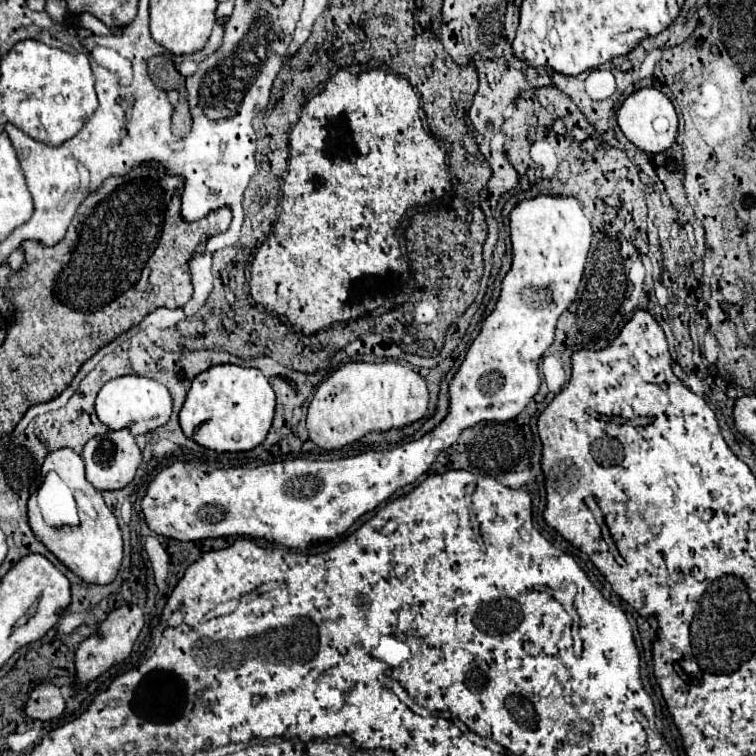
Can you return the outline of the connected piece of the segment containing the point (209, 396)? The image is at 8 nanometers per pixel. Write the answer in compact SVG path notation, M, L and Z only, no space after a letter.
M215 365L201 371L187 391L179 413L183 433L213 451L249 451L269 433L275 413L275 393L267 377L253 367Z

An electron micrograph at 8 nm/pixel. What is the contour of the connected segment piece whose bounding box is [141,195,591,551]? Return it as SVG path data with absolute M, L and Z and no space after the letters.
M537 195L533 199L521 199L517 201L517 205L511 209L509 213L509 219L511 219L511 245L513 245L513 261L511 261L511 269L509 273L503 277L501 281L501 295L497 299L497 305L495 309L485 317L483 325L481 325L481 333L475 337L475 341L471 343L469 351L467 351L467 357L465 361L461 363L459 371L455 373L455 377L451 379L449 383L449 411L447 411L447 417L435 427L431 429L429 433L425 433L421 439L415 439L415 441L409 441L405 445L397 446L391 451L365 451L365 453L359 453L359 455L353 455L353 457L345 457L344 459L337 460L308 460L302 457L293 459L286 459L277 462L271 462L262 464L261 467L229 467L227 469L213 469L205 463L173 463L169 467L165 467L147 487L147 493L141 501L141 511L143 511L143 517L145 517L145 523L147 527L157 533L157 535L165 535L165 537L171 537L171 539L177 539L177 541L199 541L199 539L211 539L211 537L233 537L233 535L245 535L245 537L253 537L253 539L267 539L271 541L273 545L277 547L285 547L285 549L305 549L309 543L313 541L325 541L325 539L333 539L333 537L339 537L343 535L351 525L353 521L357 521L363 513L367 511L373 511L379 503L387 501L399 487L405 487L409 483L413 483L419 475L423 475L429 465L435 461L435 457L439 455L439 451L451 447L457 437L461 435L463 429L479 423L479 421L511 421L515 419L523 409L525 405L529 403L529 399L537 393L539 389L539 375L537 375L537 363L541 359L541 355L547 351L547 347L553 343L553 335L555 335L555 323L559 319L559 315L563 311L567 311L567 307L575 301L577 297L577 289L579 289L579 283L581 283L581 275L583 275L583 267L585 267L585 259L587 259L587 253L589 253L589 243L591 243L591 221L585 217L583 209L581 209L581 203L575 199L575 197L561 197L561 195Z

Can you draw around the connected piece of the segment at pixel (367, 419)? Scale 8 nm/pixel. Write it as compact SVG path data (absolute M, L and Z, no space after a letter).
M395 361L347 363L327 377L315 391L307 409L309 439L321 449L339 449L369 431L387 431L411 425L427 415L429 393L425 379Z

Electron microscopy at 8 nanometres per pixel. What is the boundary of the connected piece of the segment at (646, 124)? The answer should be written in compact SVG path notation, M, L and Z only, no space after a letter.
M645 87L645 89L631 93L617 111L617 123L619 123L621 131L625 133L625 137L635 147L639 147L641 151L647 151L647 153L661 153L661 151L669 149L677 137L675 107L669 101L669 97L655 87Z

